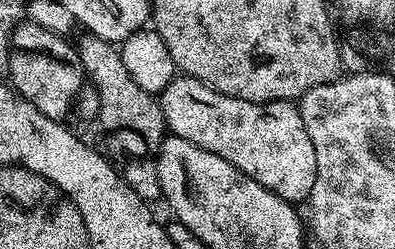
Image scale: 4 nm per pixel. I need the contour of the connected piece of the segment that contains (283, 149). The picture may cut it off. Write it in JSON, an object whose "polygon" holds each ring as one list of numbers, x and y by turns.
{"polygon":[[176,76,158,95,159,107,163,110,166,129,176,138,184,138,197,148,205,148,213,152,213,156,221,156,233,168,245,172,257,184,269,188,277,196,281,196,292,204,306,203,313,192,313,180,317,180,317,152,313,152,313,140,309,140,309,132,305,128,305,120,301,120,301,112,294,101,250,102,234,98,228,94,209,88,201,80,186,76]]}

